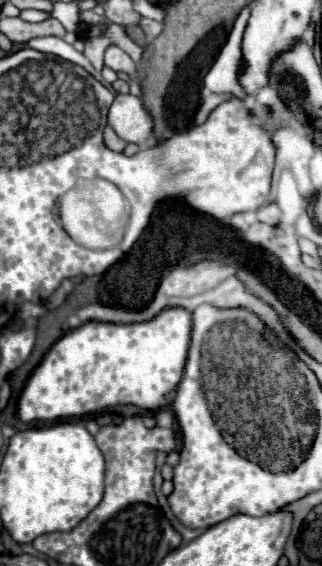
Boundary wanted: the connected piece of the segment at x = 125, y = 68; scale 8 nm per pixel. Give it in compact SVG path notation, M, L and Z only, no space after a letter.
M110 46L106 50L106 54L104 54L104 66L112 68L114 72L126 72L126 74L132 74L136 70L136 64L118 46Z

